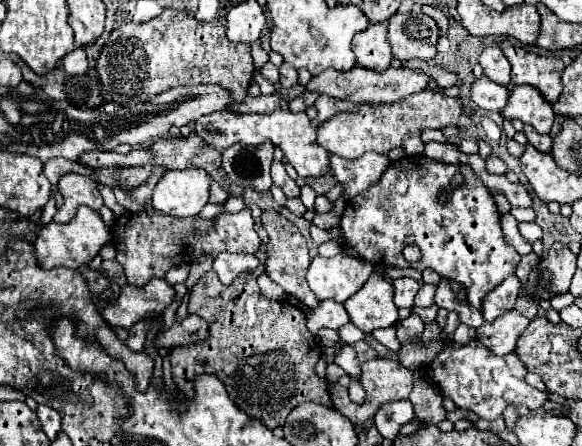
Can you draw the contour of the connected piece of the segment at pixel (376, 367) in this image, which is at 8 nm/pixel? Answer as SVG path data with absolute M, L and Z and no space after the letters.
M372 359L372 361L366 361L362 365L362 375L360 375L360 385L364 387L366 391L366 399L362 405L356 405L352 403L350 399L332 399L334 401L334 407L346 417L350 419L354 425L360 425L360 423L366 423L374 413L376 409L380 409L382 405L386 405L388 401L402 401L410 395L412 391L412 385L414 385L414 371L412 369L406 369L402 367L396 359Z

